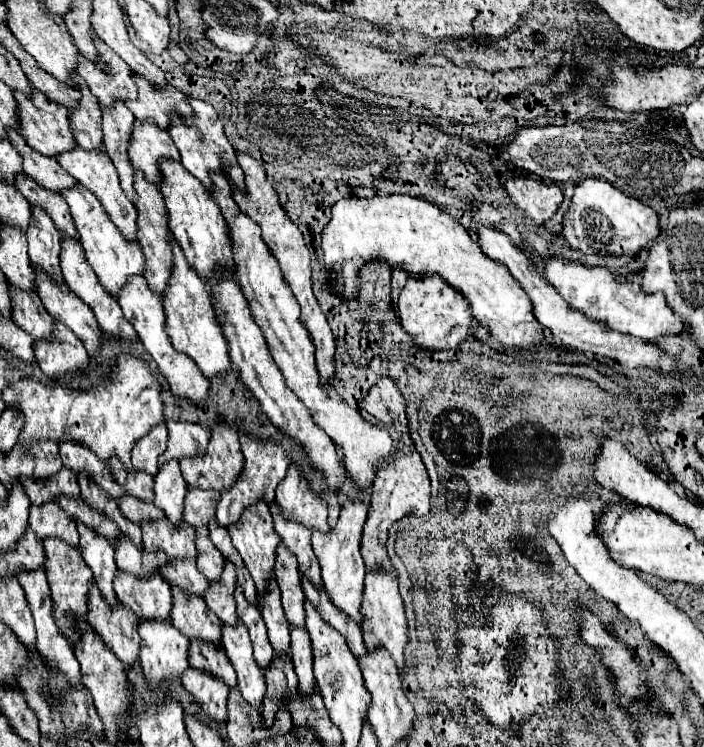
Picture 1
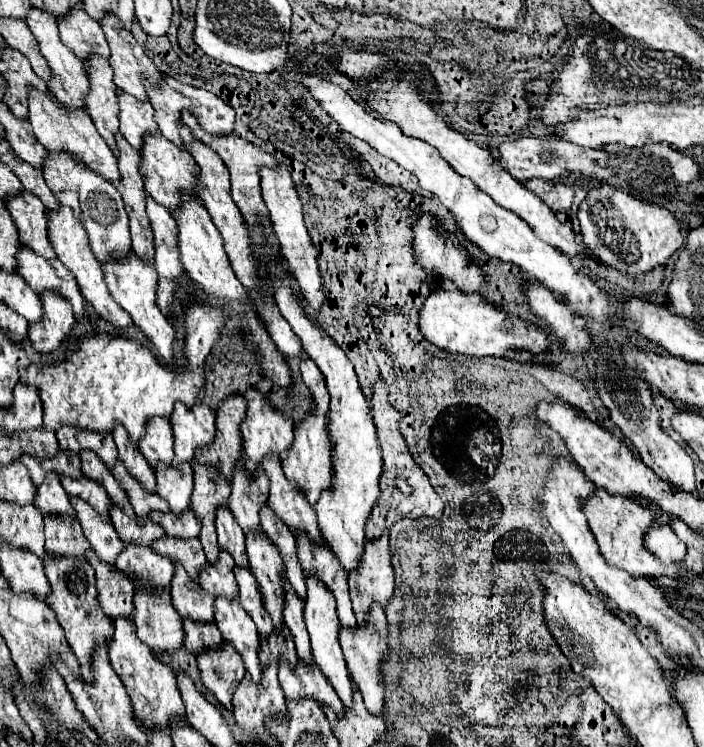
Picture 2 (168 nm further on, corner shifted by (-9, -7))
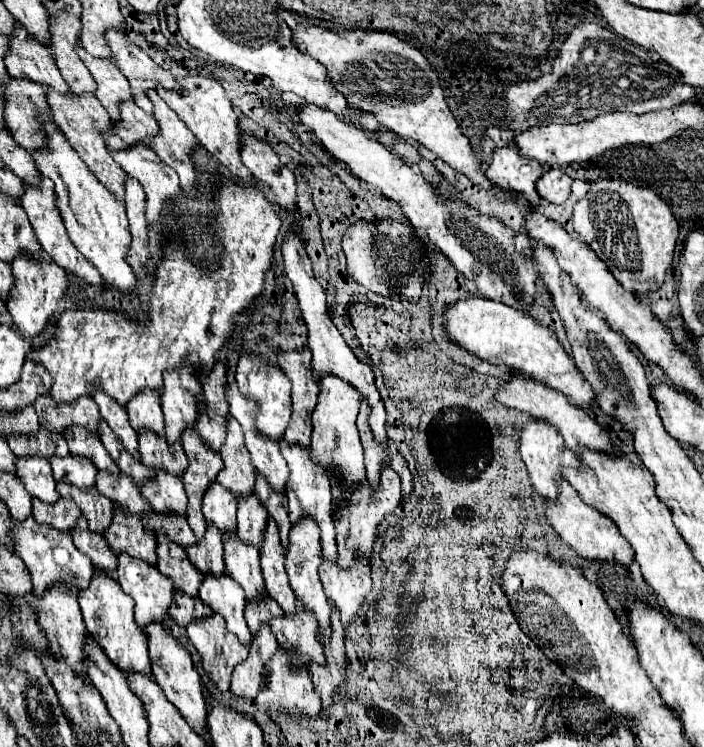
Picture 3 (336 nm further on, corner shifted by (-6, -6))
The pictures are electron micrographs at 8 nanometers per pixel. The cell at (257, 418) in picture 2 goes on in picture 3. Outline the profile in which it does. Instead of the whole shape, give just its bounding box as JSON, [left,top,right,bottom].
[237,355,291,439]

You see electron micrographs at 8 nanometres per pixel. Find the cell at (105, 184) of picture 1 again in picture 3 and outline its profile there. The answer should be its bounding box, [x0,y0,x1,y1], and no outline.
[5,21,69,91]

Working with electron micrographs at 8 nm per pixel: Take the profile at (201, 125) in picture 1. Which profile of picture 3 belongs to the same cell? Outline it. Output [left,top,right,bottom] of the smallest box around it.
[105,29,175,113]

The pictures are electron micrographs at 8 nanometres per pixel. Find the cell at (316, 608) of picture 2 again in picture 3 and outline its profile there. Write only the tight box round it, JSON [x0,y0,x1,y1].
[285,517,331,645]

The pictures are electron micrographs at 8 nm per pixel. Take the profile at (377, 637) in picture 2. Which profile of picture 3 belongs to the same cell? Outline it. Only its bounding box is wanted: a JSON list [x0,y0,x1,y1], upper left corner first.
[319,555,371,627]

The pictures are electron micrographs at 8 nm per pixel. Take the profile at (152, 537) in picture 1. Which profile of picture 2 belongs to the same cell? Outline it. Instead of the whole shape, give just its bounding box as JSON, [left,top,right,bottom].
[150,512,200,540]

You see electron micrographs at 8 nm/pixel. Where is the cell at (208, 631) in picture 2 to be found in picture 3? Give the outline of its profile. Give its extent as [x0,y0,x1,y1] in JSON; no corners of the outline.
[169,591,211,627]

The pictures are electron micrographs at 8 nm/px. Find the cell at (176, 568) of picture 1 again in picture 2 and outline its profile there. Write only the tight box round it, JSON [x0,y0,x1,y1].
[152,536,206,580]

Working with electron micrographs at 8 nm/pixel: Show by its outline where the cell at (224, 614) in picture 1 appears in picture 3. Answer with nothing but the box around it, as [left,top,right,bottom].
[185,521,225,575]

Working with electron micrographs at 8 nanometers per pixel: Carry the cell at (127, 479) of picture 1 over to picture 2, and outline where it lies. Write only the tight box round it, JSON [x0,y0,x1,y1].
[112,424,156,492]

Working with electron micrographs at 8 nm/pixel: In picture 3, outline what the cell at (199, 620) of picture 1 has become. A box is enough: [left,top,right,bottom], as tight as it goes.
[155,533,203,597]

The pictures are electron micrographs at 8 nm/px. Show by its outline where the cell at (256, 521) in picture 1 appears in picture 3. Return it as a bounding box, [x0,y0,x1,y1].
[217,419,255,497]

